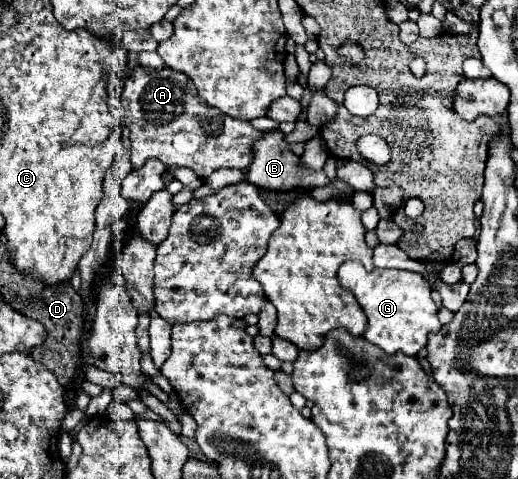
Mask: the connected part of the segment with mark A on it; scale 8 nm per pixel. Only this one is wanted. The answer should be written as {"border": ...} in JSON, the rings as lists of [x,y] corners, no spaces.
{"border":[[[137,67],[125,77],[119,97],[124,128],[129,129],[133,167],[141,167],[149,157],[155,157],[165,163],[165,167],[189,167],[197,177],[209,177],[221,167],[247,169],[251,161],[251,143],[259,131],[253,129],[249,121],[231,119],[219,109],[203,103],[187,75],[169,67]]]}

